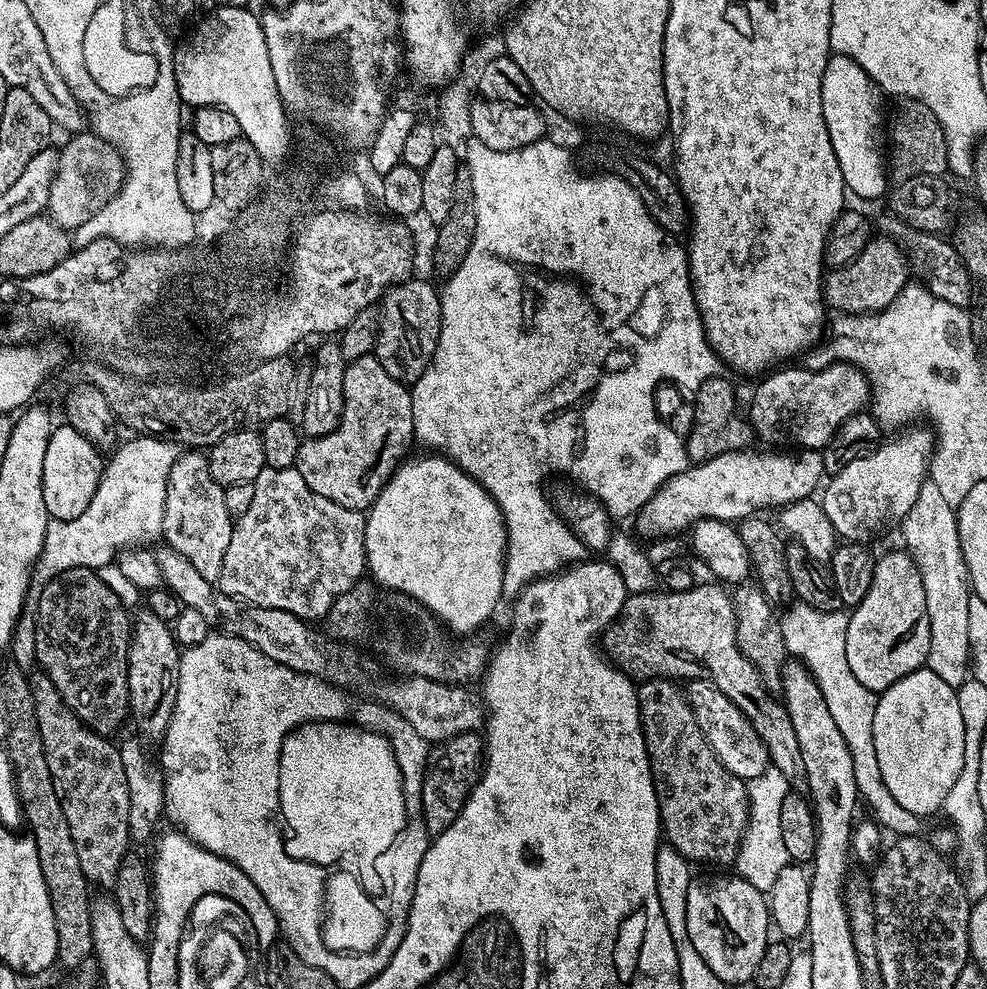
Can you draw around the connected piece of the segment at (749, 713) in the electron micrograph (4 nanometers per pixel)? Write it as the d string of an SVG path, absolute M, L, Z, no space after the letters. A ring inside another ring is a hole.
M697 583L696 587L685 592L670 592L667 590L653 590L650 592L633 592L622 606L622 610L616 615L615 620L603 634L602 651L620 671L631 676L633 681L654 680L657 678L675 678L680 682L690 680L708 680L758 730L758 738L768 751L768 759L771 767L786 778L789 789L800 790L807 785L806 762L802 762L802 749L798 746L798 737L794 734L794 722L790 722L790 714L787 708L777 697L771 696L750 658L742 654L736 637L736 606L729 589L723 583L712 584Z

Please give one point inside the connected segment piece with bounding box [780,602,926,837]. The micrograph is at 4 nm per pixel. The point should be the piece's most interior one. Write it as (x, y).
(817, 638)

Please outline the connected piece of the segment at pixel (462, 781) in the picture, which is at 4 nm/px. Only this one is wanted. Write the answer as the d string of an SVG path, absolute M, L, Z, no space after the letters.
M479 731L463 732L454 738L437 743L428 753L428 767L420 778L418 809L424 819L424 828L429 837L435 838L445 832L458 818L467 802L472 787L480 780L484 766L486 745Z

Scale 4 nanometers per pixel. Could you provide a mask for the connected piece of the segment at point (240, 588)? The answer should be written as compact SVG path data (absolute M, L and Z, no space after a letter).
M295 466L288 469L264 467L258 478L252 481L250 491L252 497L244 513L235 517L230 546L226 546L226 558L222 558L222 574L218 581L220 591L236 600L243 600L245 604L286 610L305 622L323 621L334 601L353 587L360 575L365 575L365 513L338 506L338 502L330 502L330 498L314 494Z

